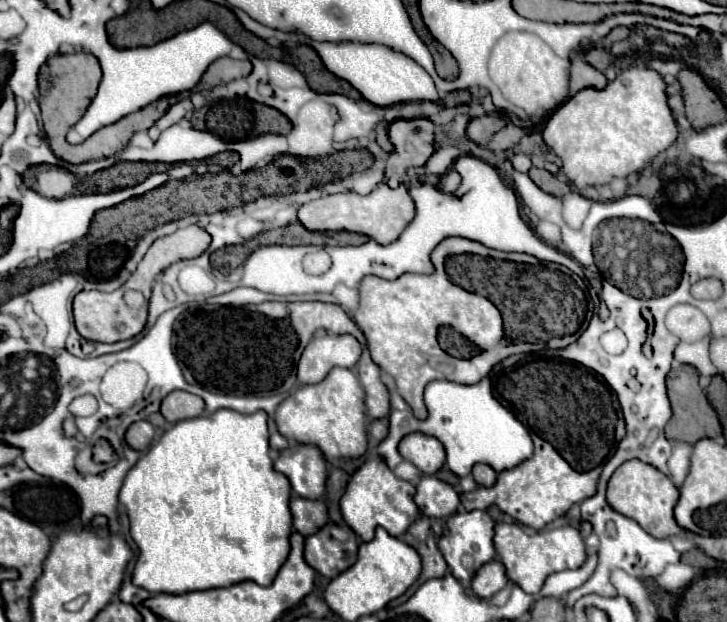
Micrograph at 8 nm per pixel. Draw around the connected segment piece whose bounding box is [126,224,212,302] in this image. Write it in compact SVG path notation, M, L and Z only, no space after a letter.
M196 224L188 228L180 228L170 236L154 240L154 244L148 248L146 256L126 282L128 288L136 288L144 292L144 298L148 302L152 292L152 282L156 274L166 270L170 264L186 258L198 258L208 246L210 246L210 234Z

